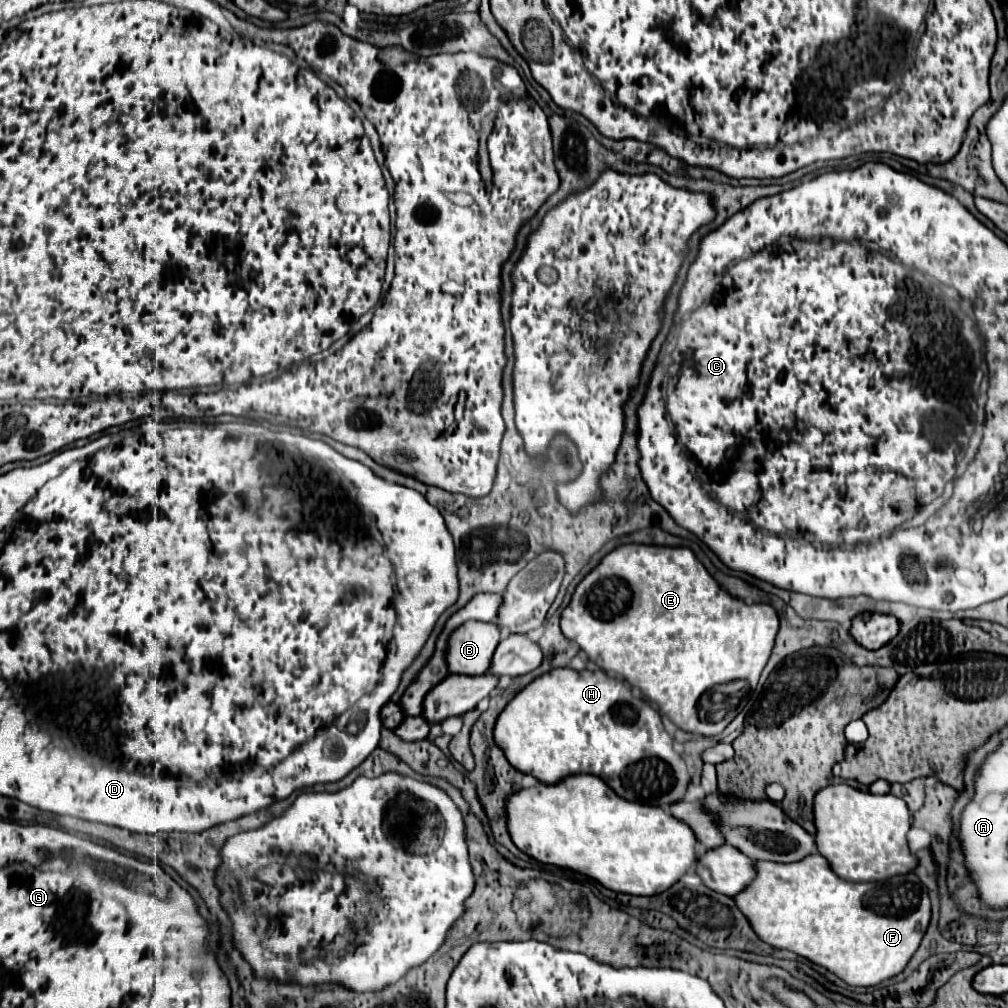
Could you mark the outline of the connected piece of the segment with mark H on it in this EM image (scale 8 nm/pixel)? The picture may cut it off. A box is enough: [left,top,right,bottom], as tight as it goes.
[495,668,691,810]

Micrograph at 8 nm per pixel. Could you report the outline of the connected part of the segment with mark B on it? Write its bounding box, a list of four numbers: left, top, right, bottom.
[447,622,501,674]

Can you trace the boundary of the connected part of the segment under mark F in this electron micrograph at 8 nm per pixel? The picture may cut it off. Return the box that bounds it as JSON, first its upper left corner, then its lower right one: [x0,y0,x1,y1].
[735,852,931,986]

